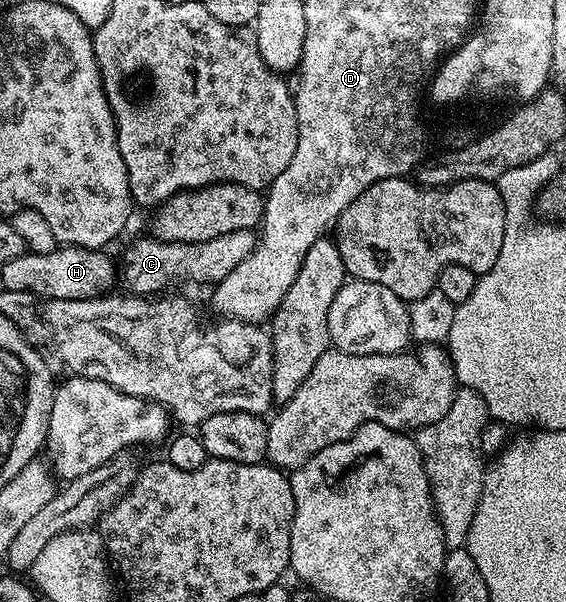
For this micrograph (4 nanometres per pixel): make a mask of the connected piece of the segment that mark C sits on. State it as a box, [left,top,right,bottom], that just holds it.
[120,228,260,297]

